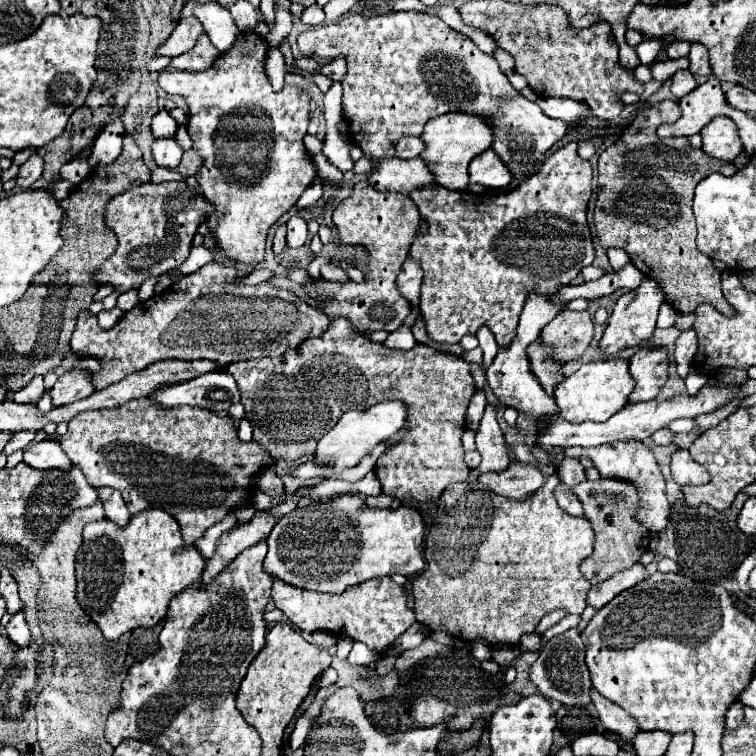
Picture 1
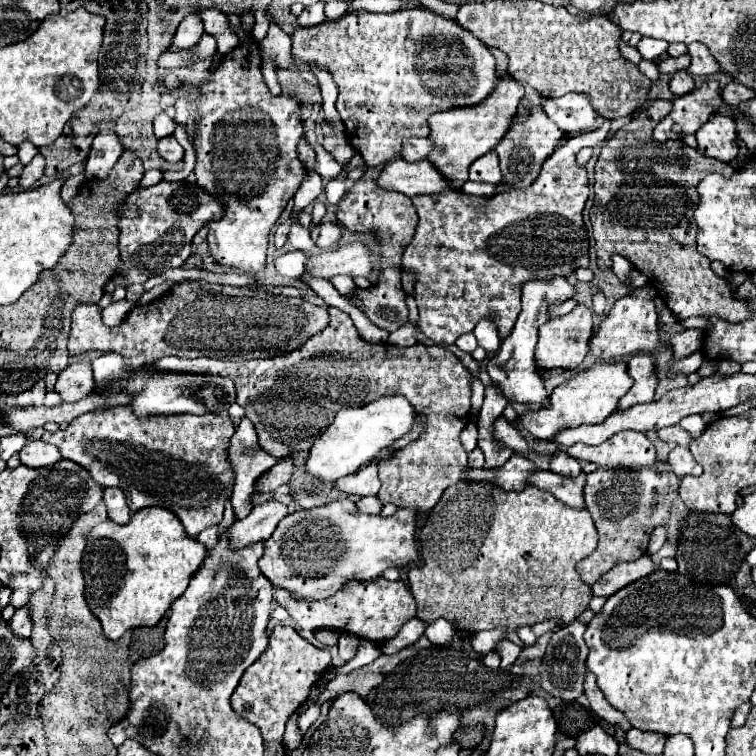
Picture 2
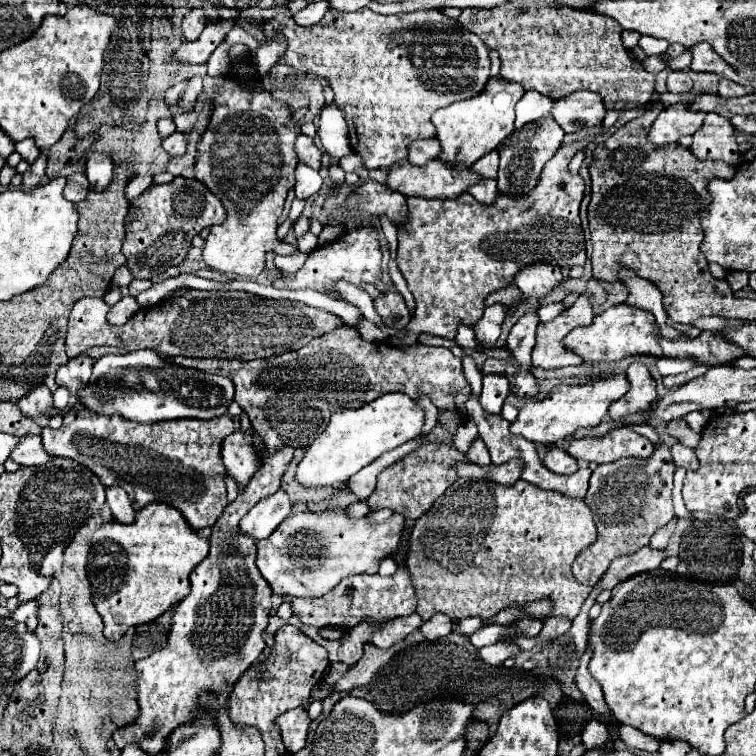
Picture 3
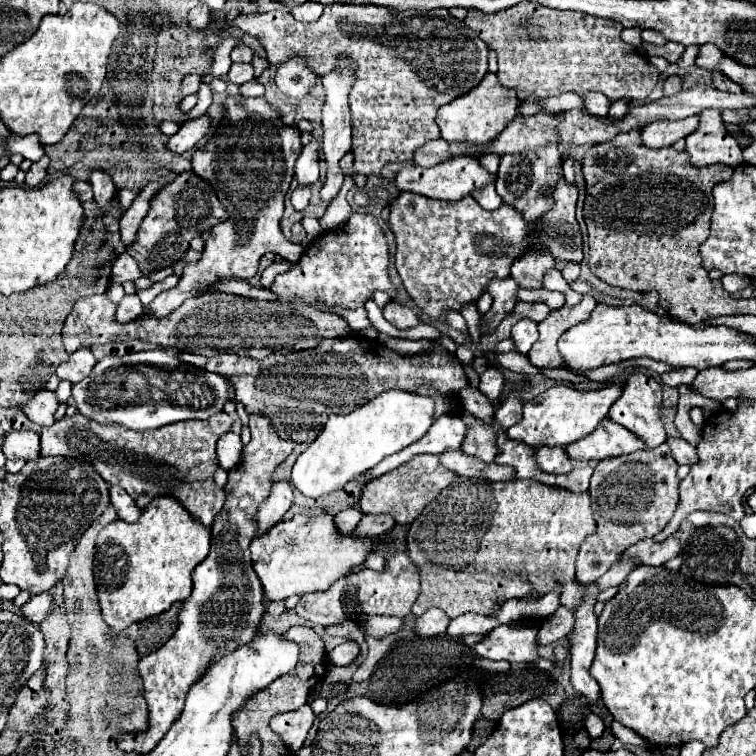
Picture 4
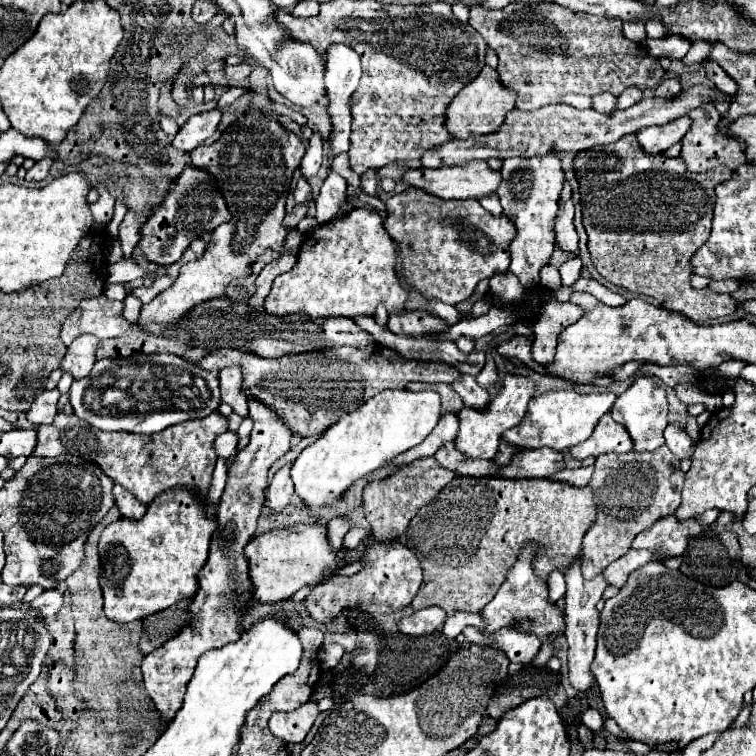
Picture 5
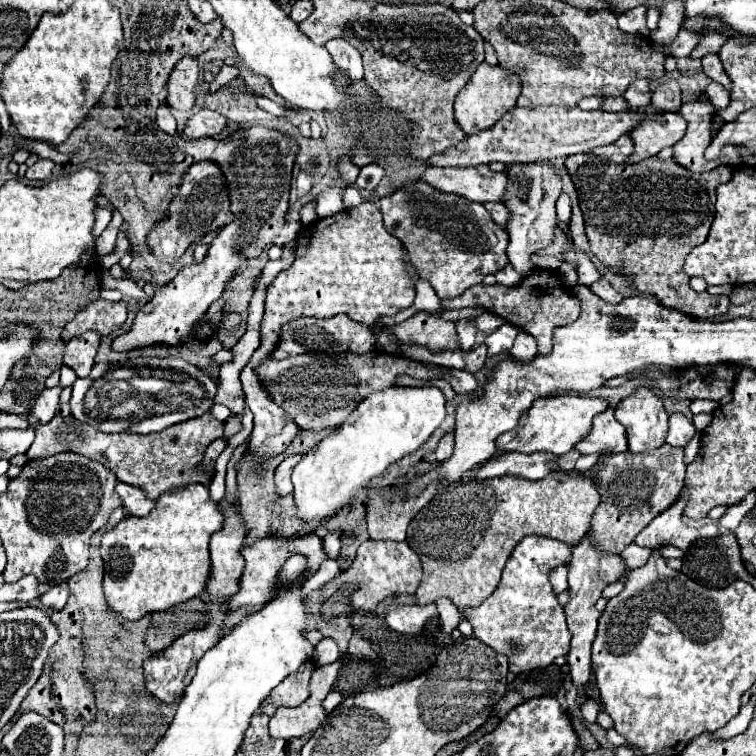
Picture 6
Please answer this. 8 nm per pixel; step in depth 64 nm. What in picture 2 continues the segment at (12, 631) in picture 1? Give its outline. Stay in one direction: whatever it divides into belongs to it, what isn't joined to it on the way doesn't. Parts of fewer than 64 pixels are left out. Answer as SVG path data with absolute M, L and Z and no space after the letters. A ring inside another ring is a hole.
M22 606L22 608L18 608L14 612L14 616L10 620L10 626L12 626L16 636L22 636L22 638L30 636L30 632L32 632L32 618L30 618L28 606Z

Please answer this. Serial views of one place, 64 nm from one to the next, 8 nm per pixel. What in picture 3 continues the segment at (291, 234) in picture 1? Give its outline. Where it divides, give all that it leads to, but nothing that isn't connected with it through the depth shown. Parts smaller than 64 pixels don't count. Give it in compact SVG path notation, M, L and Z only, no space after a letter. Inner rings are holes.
M306 232L304 236L300 236L300 238L296 240L296 246L298 246L300 252L308 254L310 250L314 250L314 248L318 246L318 238L316 238L312 232Z

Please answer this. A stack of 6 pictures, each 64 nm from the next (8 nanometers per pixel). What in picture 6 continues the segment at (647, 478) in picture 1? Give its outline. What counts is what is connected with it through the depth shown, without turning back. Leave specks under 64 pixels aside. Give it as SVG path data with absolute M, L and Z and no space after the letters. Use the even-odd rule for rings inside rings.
M612 406L606 408L606 412L600 412L598 416L594 416L594 424L592 424L590 432L574 448L580 454L592 454L592 452L604 454L606 450L612 450L612 452L628 450L626 432L624 432L622 424L618 424L618 420L614 418Z

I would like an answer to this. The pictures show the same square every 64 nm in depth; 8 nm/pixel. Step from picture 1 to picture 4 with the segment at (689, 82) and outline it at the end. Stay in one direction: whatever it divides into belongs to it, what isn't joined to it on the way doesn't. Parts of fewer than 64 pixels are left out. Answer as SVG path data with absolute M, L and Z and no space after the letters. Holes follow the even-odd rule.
M670 76L670 78L666 78L664 80L664 96L674 96L676 92L680 92L680 88L682 88L682 80L680 80L680 76Z

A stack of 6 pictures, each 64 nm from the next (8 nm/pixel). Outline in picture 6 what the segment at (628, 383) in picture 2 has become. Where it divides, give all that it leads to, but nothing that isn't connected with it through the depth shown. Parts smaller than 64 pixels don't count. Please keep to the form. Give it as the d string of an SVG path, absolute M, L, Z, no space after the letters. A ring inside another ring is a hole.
M558 394L552 398L538 398L520 416L518 428L498 436L496 450L498 452L524 452L524 454L550 452L554 456L562 456L570 452L574 444L588 434L592 426L592 418L600 414L606 406L608 402L600 398L578 398L578 394Z

